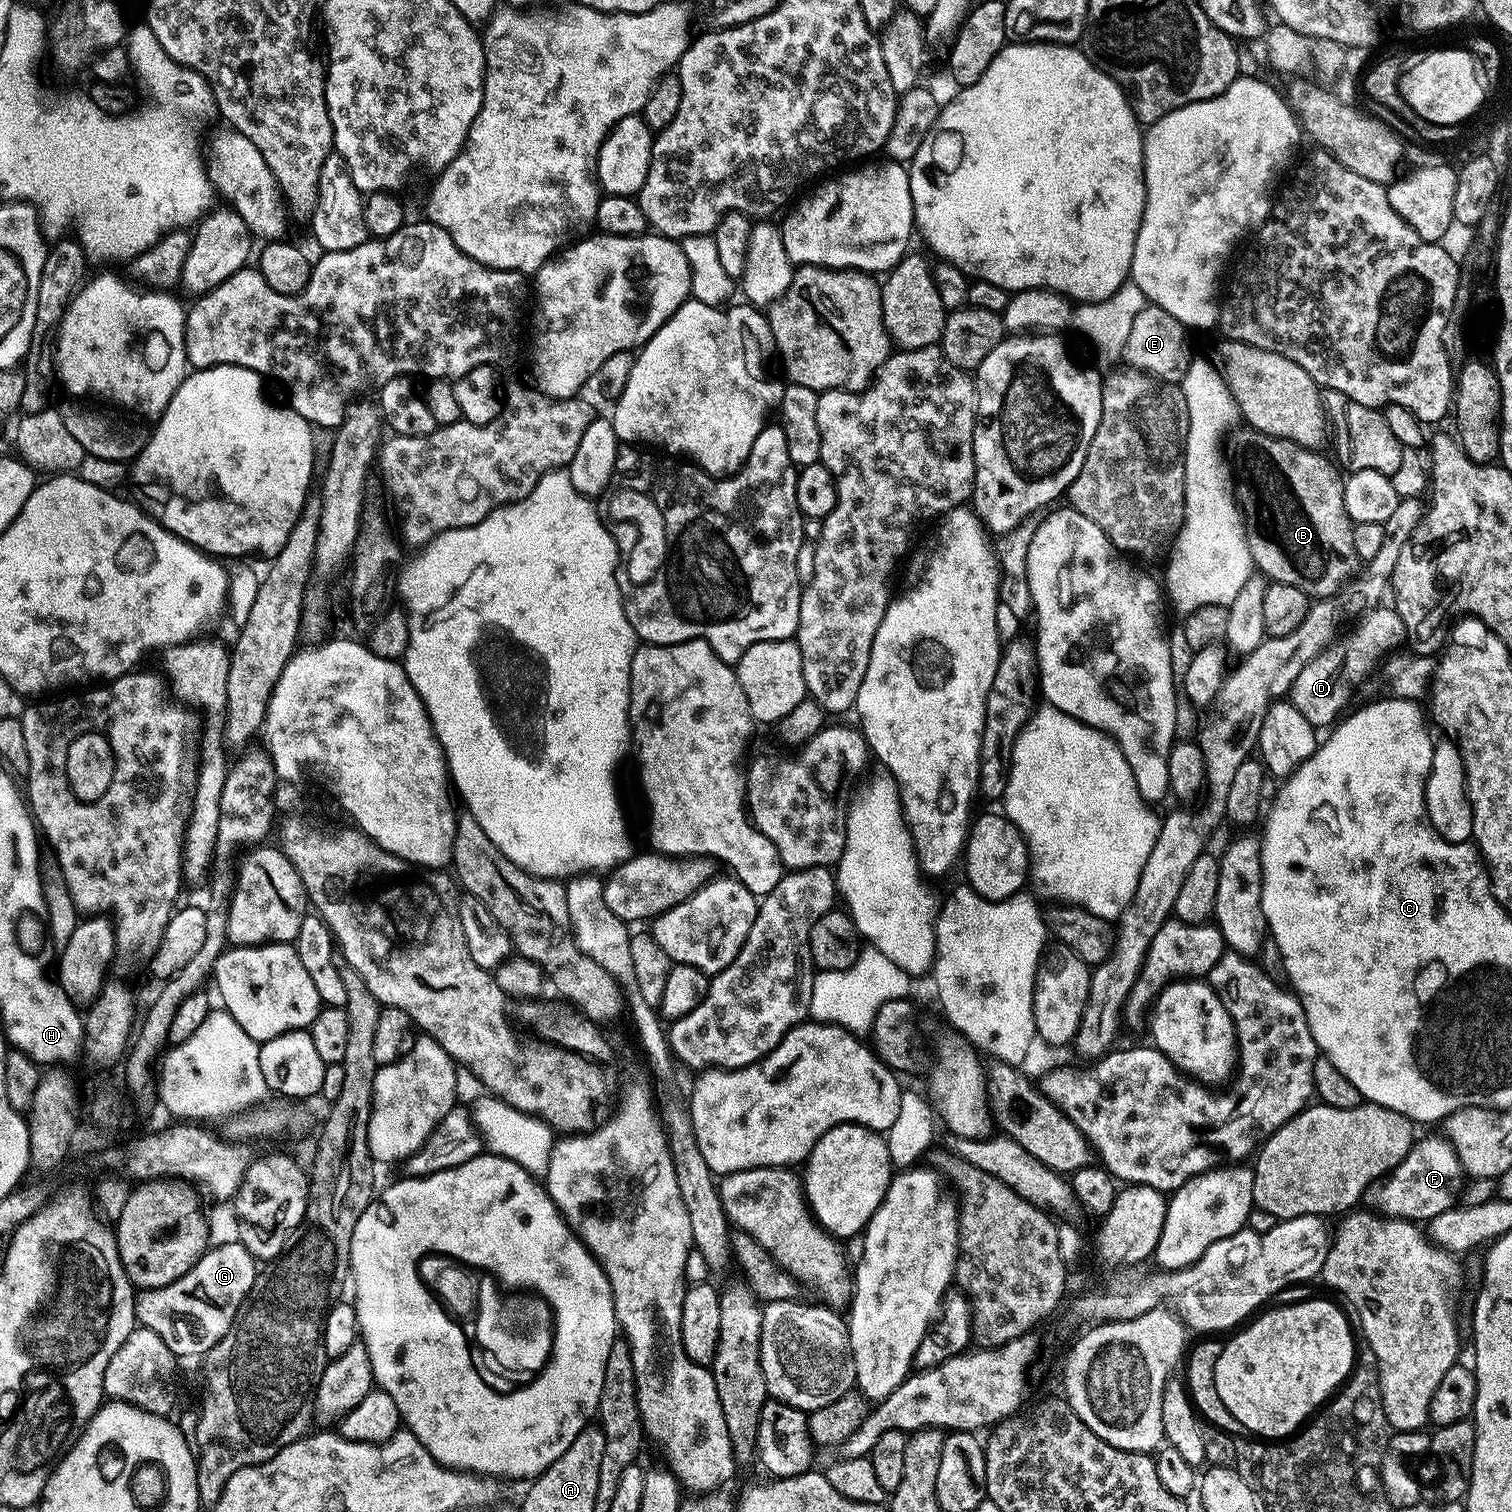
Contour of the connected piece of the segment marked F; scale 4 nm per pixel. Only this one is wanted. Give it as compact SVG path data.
M1440 1134L1424 1136L1421 1140L1419 1137L1406 1159L1383 1177L1382 1183L1375 1189L1375 1207L1384 1216L1394 1216L1398 1220L1429 1222L1443 1211L1455 1208L1465 1187L1466 1173L1450 1141Z

